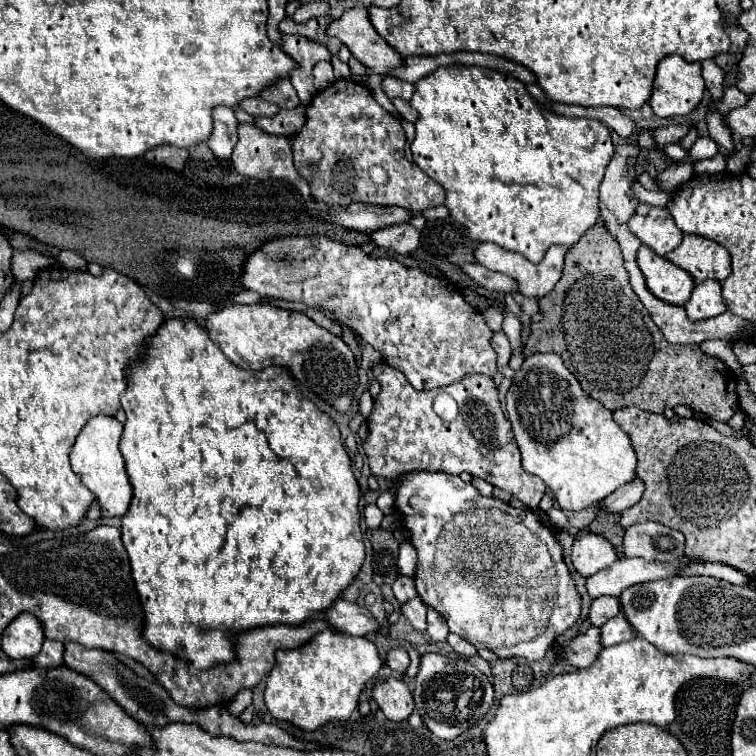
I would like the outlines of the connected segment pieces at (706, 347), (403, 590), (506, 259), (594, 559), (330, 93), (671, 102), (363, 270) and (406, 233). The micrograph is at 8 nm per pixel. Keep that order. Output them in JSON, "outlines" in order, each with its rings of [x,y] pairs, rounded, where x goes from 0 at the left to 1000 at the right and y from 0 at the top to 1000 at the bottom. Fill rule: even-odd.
{"outlines":[[[[933,451],[933,454],[927,454],[925,459],[930,459],[930,464],[935,464],[938,470],[946,470],[948,475],[954,472],[954,475],[956,475],[956,480],[962,480],[970,491],[975,491],[975,488],[980,485],[980,483],[978,483],[978,478],[970,472],[967,456],[956,454],[956,451]]],[[[528,761],[520,771],[520,784],[522,784],[522,792],[528,795],[528,800],[536,800],[541,792],[549,792],[552,790],[552,782],[549,782],[549,766],[546,763],[533,763]]],[[[634,321],[626,332],[626,340],[634,351],[649,356],[649,358],[657,358],[657,361],[665,361],[676,369],[681,369],[684,374],[684,385],[694,393],[718,393],[724,390],[724,385],[729,385],[729,380],[734,380],[734,374],[739,372],[739,364],[742,364],[742,356],[745,356],[745,340],[750,335],[750,327],[726,327],[724,337],[718,340],[718,345],[713,351],[702,351],[702,345],[692,343],[687,335],[673,335],[673,332],[665,332],[663,327],[655,327],[655,321]]],[[[771,708],[755,724],[755,742],[766,761],[779,763],[792,753],[806,750],[811,742],[816,742],[816,731],[800,710]]],[[[451,104],[438,110],[430,120],[425,120],[414,136],[403,147],[403,165],[398,173],[390,179],[388,187],[388,216],[393,229],[406,237],[411,247],[411,258],[422,266],[430,269],[443,269],[443,271],[462,271],[470,266],[478,269],[493,269],[493,271],[525,271],[533,276],[544,279],[562,279],[567,274],[586,271],[586,247],[581,250],[578,242],[557,226],[549,216],[544,216],[536,208],[536,173],[530,163],[509,147],[491,126],[485,115],[478,115],[478,110],[470,110],[467,104]],[[491,218],[504,218],[512,226],[515,239],[509,245],[496,245],[488,234],[488,221]]],[[[880,75],[869,86],[869,99],[864,107],[864,126],[858,131],[858,139],[864,142],[866,152],[872,155],[906,155],[911,152],[930,131],[933,123],[933,110],[927,102],[927,83],[909,83],[903,78],[893,75]]],[[[380,311],[351,319],[343,329],[327,337],[319,358],[319,377],[324,382],[343,388],[345,393],[403,401],[425,409],[435,422],[464,433],[483,454],[501,464],[512,483],[533,491],[538,504],[554,517],[586,512],[626,493],[644,499],[657,493],[657,467],[649,459],[652,438],[642,430],[636,414],[623,409],[591,369],[565,364],[557,356],[541,356],[522,343],[493,343],[475,327],[464,327],[427,311]]],[[[528,295],[520,300],[504,300],[488,308],[491,319],[501,327],[520,329],[525,335],[544,335],[554,327],[554,306],[541,295]]]]}

